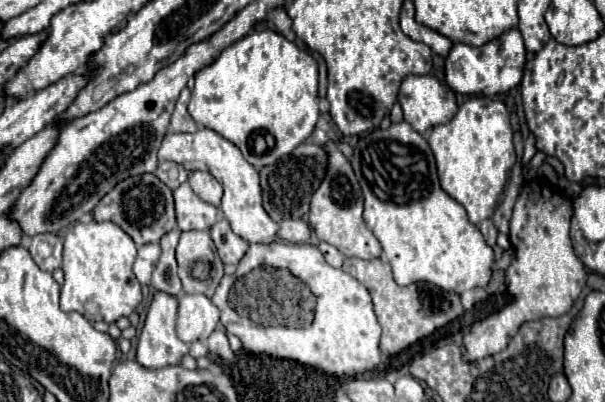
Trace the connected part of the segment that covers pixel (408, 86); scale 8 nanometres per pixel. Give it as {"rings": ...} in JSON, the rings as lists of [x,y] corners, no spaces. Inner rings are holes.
{"rings":[[[430,74],[406,76],[400,86],[398,102],[404,110],[404,120],[420,134],[450,122],[458,110],[454,92]]]}

